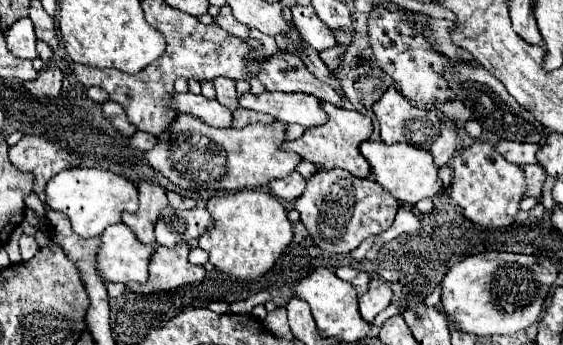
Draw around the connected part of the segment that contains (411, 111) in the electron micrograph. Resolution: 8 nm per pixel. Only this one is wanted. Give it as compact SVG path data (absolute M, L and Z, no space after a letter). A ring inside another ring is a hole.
M390 86L382 98L378 102L374 102L372 106L378 122L380 122L380 138L386 144L396 144L396 142L404 142L404 144L412 144L416 148L428 150L432 146L432 142L440 136L442 132L442 122L438 118L438 114L434 110L424 110L418 108L414 104L410 104L396 86Z

